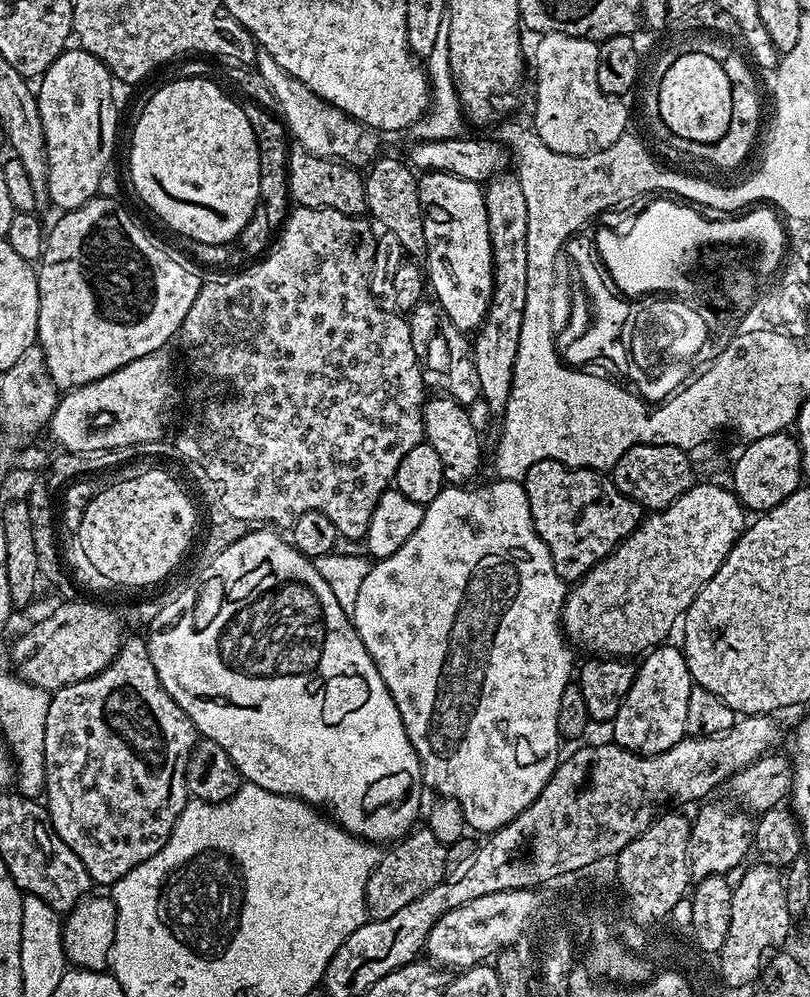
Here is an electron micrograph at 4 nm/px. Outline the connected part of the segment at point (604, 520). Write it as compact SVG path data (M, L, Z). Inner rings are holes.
M543 460L530 466L522 483L534 530L550 550L554 570L565 582L579 582L599 560L606 559L642 519L641 505L623 496L611 479L595 468L567 468L557 460Z

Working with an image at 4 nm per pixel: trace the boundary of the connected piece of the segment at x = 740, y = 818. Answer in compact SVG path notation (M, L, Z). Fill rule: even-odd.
M704 802L697 807L701 808L697 810L696 817L694 815L691 817L688 830L688 871L691 879L696 882L708 876L732 874L736 867L739 869L745 863L743 860L748 856L748 848L750 852L754 844L754 820L751 815L740 810L733 810L731 807L728 809L724 804L708 803L712 802Z

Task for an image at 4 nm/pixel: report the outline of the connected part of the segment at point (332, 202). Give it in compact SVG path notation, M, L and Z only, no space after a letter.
M299 146L288 150L288 194L291 203L301 208L329 208L359 217L368 212L364 176L357 169L339 160L319 157Z

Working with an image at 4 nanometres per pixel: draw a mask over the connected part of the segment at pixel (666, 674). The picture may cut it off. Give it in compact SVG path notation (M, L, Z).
M657 646L639 661L634 682L618 714L610 722L611 739L627 752L656 756L685 739L686 706L694 685L683 651L679 647L668 647Z

